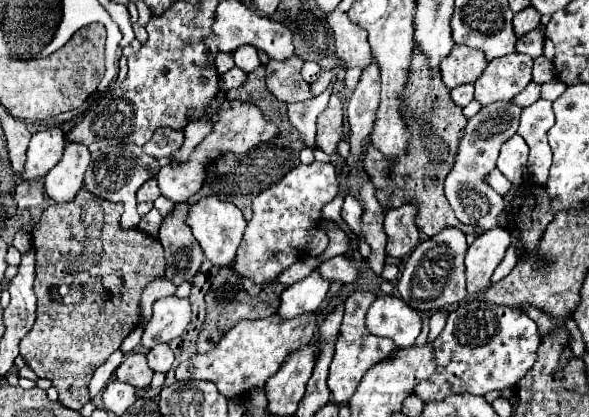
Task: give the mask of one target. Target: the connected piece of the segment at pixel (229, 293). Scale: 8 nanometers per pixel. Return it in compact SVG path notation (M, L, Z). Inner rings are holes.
M223 267L219 271L219 275L213 279L211 289L205 295L207 315L205 315L205 323L203 323L199 339L197 339L197 351L199 353L211 351L211 347L215 347L215 343L229 329L233 329L237 323L241 323L245 319L263 319L263 317L269 317L269 315L277 313L279 301L281 301L281 293L283 293L283 285L281 283L267 285L257 297L249 297L243 289L239 289L239 283L241 283L241 279L239 279L239 275L235 275L235 271L231 271L231 267Z

